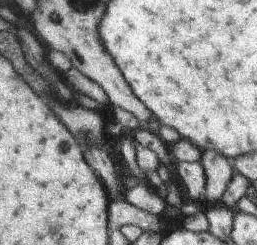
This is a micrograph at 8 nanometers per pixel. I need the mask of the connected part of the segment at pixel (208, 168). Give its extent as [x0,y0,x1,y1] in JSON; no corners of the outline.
[202,149,234,205]

